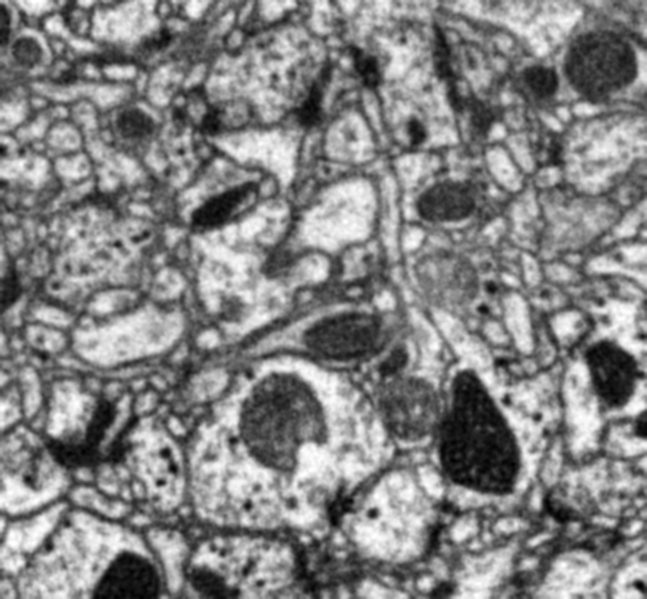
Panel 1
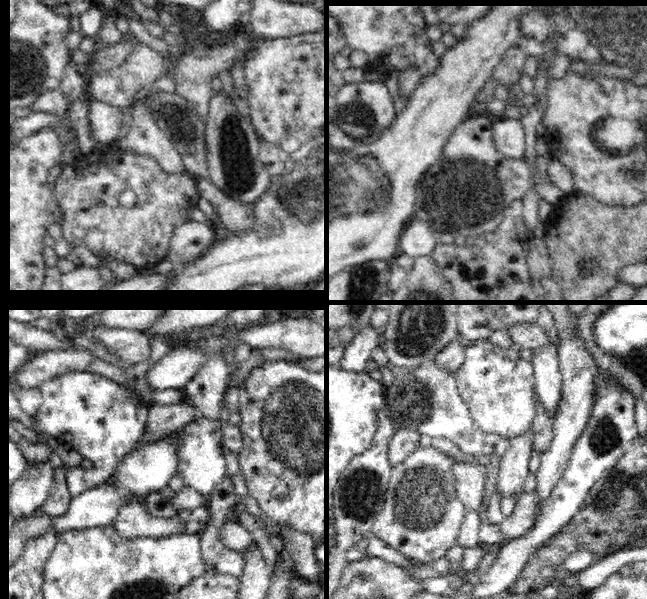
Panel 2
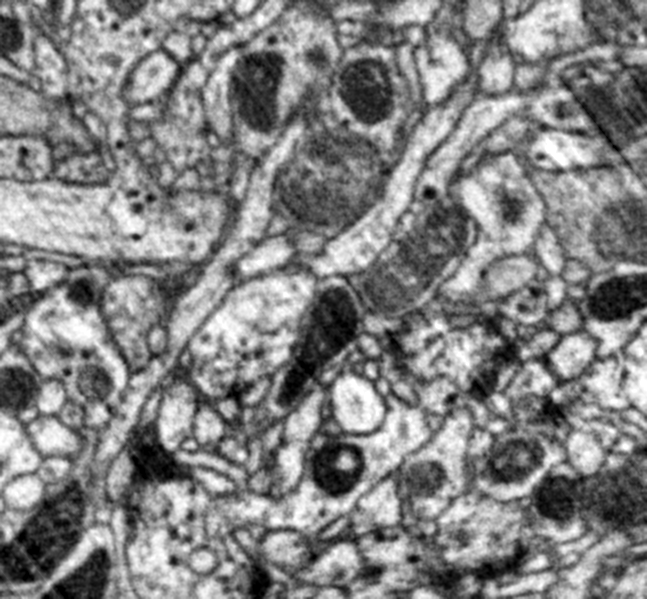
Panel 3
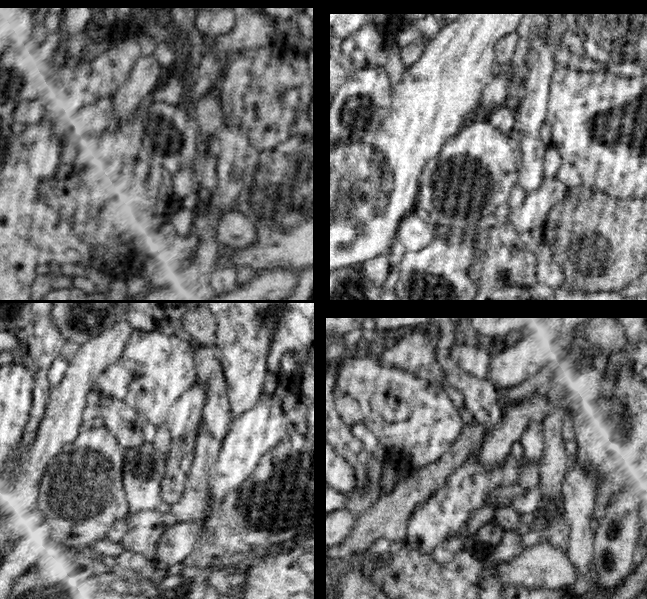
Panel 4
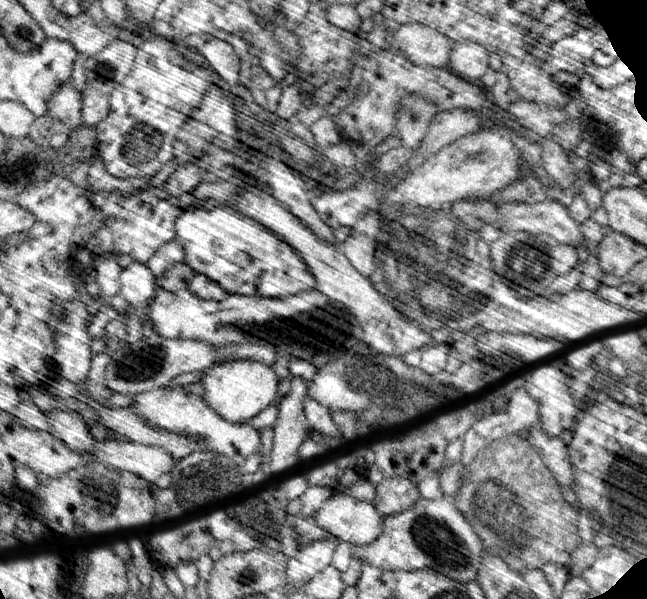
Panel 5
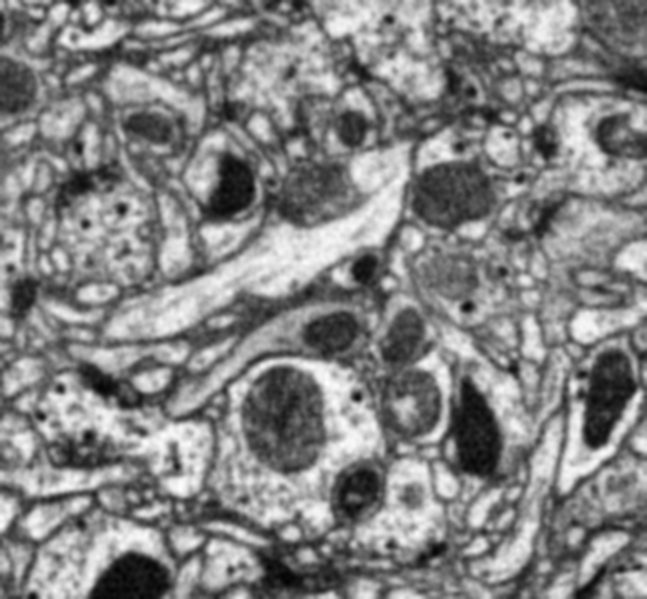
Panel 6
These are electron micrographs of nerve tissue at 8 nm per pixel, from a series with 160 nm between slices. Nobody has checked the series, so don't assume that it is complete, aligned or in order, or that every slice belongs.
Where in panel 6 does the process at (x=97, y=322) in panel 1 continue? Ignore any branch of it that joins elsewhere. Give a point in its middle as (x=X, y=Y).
(x=329, y=212)

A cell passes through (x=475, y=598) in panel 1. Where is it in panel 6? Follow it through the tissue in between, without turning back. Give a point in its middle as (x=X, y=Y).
(x=511, y=558)

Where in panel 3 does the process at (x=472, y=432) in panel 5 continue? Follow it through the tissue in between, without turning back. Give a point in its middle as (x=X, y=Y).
(x=548, y=247)

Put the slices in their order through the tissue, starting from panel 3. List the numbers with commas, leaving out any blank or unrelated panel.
3, 5, 4, 2, 6, 1

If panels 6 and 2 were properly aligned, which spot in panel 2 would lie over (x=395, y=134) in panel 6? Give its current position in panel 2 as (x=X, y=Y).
(x=400, y=139)

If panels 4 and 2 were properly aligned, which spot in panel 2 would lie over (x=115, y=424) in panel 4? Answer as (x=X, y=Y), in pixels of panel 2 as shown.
(x=459, y=433)

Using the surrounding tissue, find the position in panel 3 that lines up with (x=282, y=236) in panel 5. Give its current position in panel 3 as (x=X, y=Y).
(x=238, y=306)

